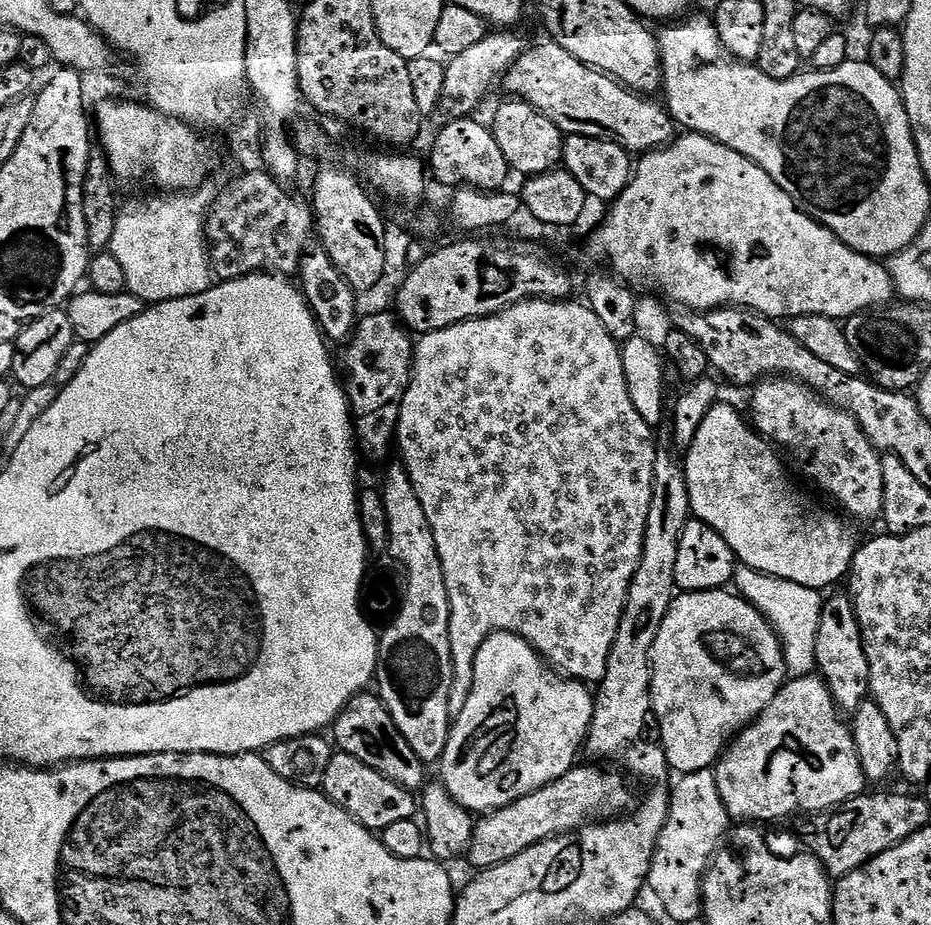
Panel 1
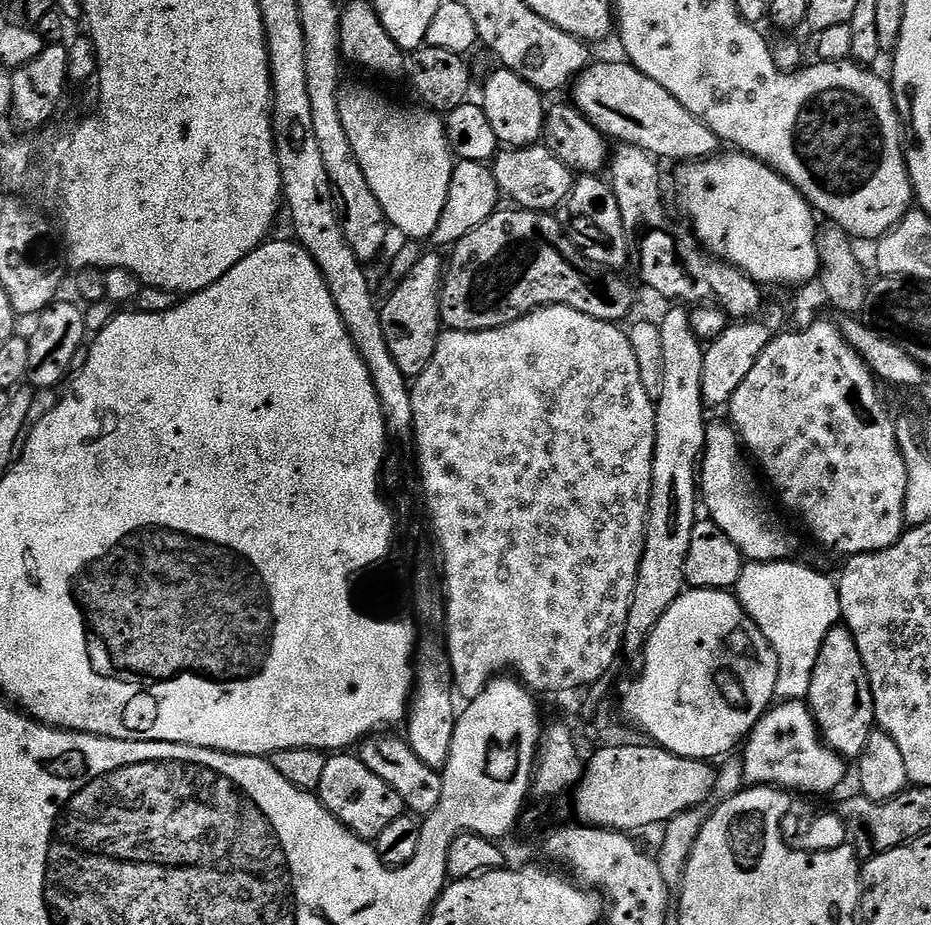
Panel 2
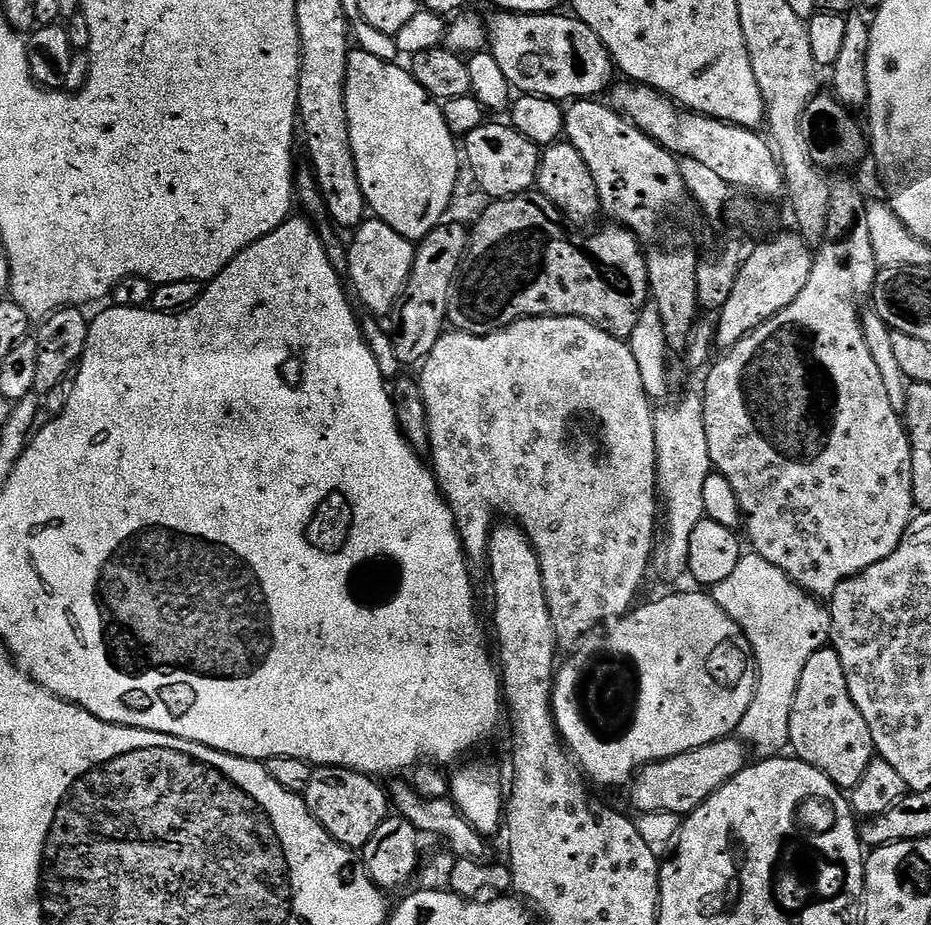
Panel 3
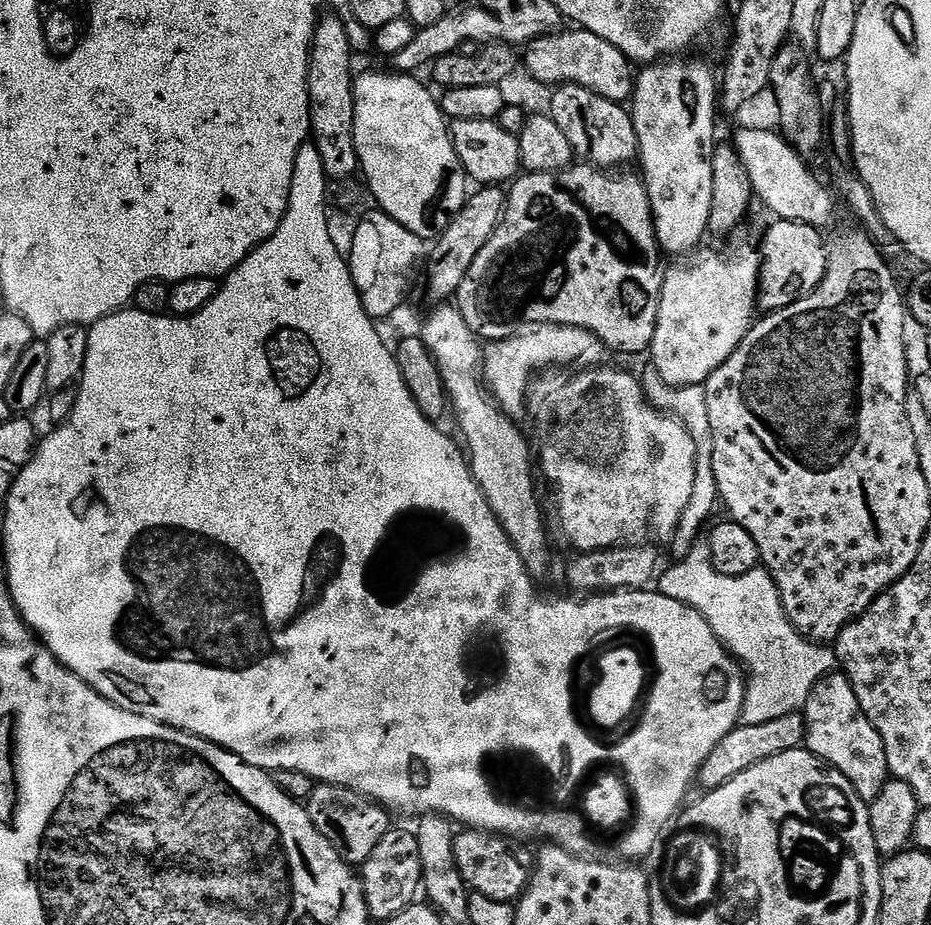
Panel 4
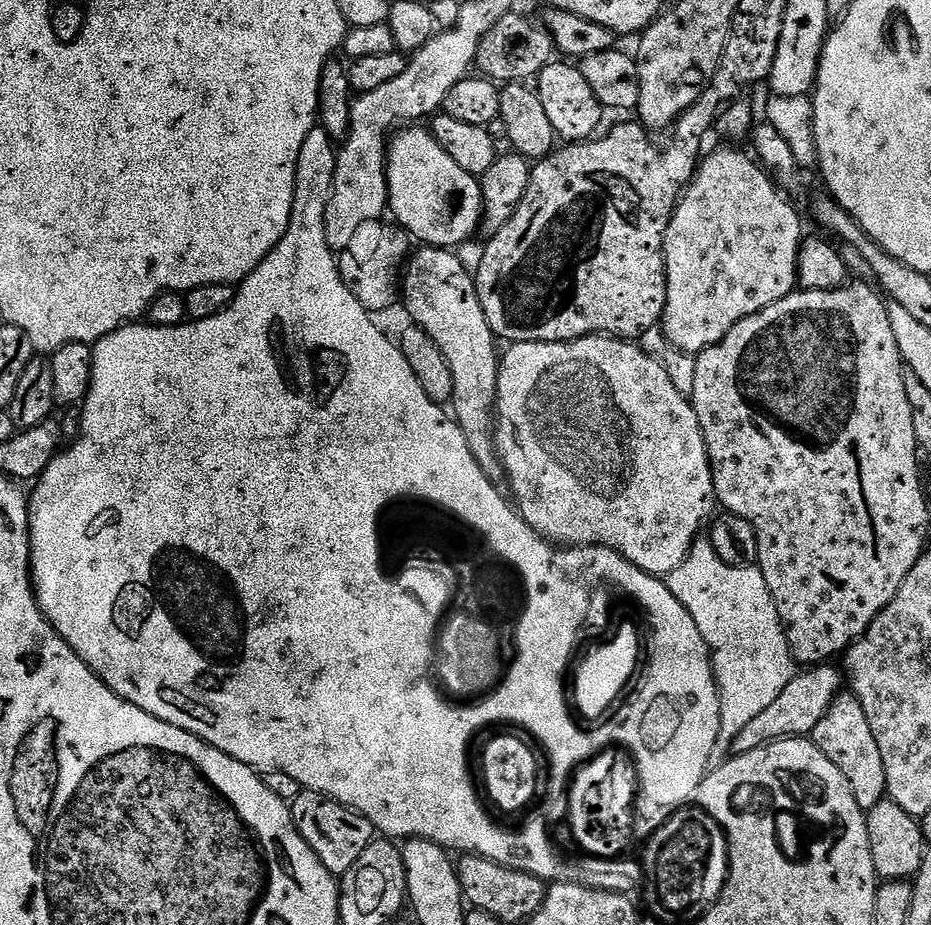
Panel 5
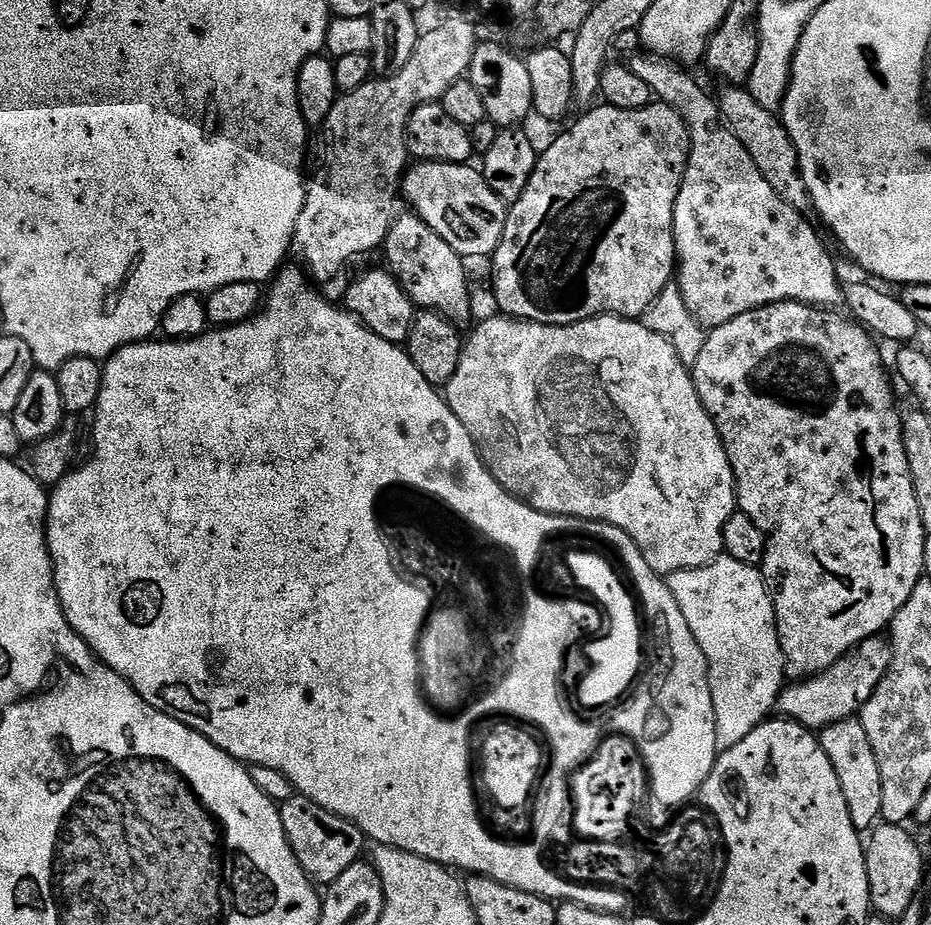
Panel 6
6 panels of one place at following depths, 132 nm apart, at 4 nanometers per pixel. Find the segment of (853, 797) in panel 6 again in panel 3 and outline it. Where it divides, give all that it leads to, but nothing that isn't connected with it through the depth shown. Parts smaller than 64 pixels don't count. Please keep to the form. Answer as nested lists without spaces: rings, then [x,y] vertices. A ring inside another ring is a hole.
[[[830,646],[819,648],[802,670],[790,714],[788,742],[791,751],[796,751],[795,759],[822,770],[841,790],[857,788],[874,758],[870,726],[854,706],[842,658]]]

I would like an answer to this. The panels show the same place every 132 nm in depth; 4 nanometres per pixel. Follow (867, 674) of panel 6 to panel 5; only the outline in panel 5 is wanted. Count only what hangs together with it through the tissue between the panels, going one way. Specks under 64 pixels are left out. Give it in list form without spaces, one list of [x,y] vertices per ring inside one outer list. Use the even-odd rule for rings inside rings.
[[[825,662],[808,666],[793,676],[790,686],[786,686],[786,690],[782,690],[782,694],[778,694],[778,698],[774,698],[774,702],[770,702],[770,706],[762,710],[762,714],[757,714],[746,726],[746,730],[742,730],[742,734],[738,734],[738,738],[732,743],[732,752],[741,756],[750,750],[772,744],[775,740],[811,737],[818,722],[826,718],[826,710],[830,710],[837,696],[841,695],[843,688],[840,687],[843,684],[845,687],[846,684],[841,669],[836,669],[834,665],[835,663]]]

